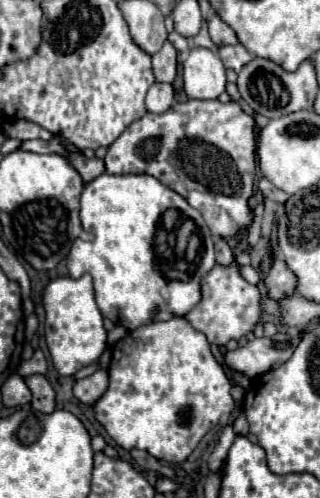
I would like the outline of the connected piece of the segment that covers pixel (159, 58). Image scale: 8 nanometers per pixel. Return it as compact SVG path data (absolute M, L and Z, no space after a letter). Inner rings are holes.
M167 41L155 55L153 55L153 73L155 79L161 83L173 83L177 75L177 49L171 41Z

